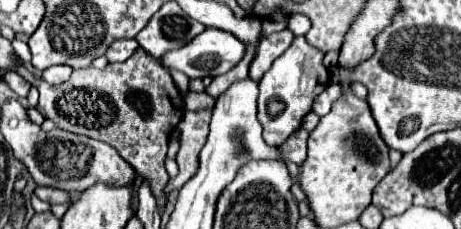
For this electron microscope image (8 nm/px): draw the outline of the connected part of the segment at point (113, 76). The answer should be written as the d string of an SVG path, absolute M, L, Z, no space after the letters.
M137 50L133 58L117 64L107 64L103 70L93 66L73 70L71 78L59 86L49 86L45 80L35 78L25 70L23 78L39 90L39 106L45 116L57 124L57 128L85 134L113 146L121 158L125 158L141 178L147 178L157 198L159 210L165 208L165 182L169 180L163 160L167 156L167 144L171 132L183 118L183 96L167 70L153 62L145 50Z

